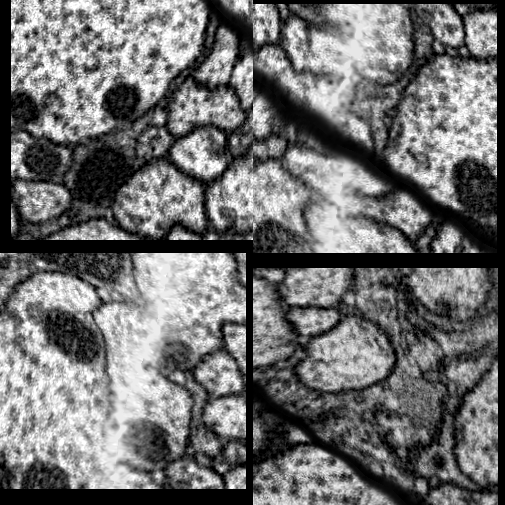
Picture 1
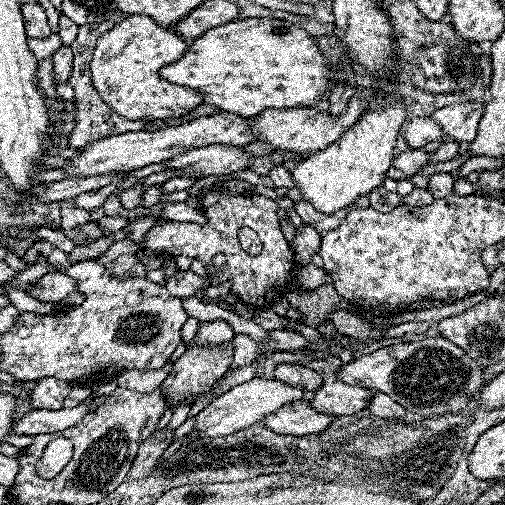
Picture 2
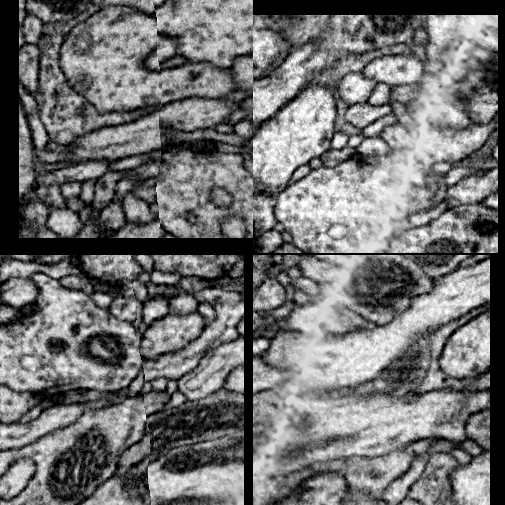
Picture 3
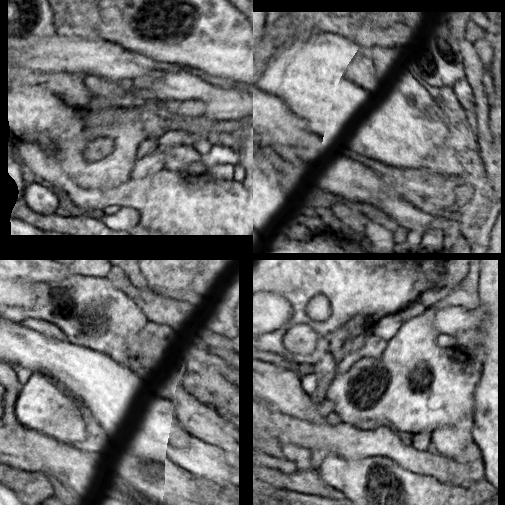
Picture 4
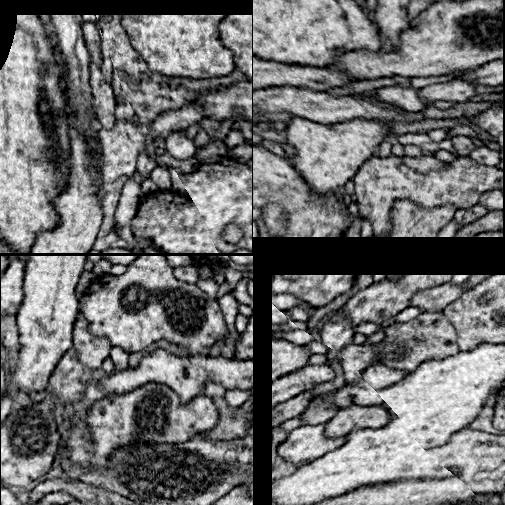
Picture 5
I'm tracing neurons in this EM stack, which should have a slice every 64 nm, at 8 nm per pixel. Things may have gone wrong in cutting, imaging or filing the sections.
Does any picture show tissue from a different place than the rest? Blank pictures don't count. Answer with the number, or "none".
1

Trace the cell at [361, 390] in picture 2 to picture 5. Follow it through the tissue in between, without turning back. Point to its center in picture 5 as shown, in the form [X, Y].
[350, 418]

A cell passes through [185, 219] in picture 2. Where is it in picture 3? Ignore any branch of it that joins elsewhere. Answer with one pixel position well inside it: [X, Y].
[139, 211]

